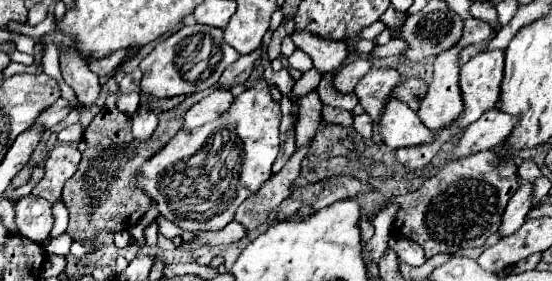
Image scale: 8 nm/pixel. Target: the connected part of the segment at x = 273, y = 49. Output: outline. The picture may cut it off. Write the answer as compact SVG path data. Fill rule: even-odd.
M285 19L281 25L273 32L272 41L268 46L267 55L270 61L279 58L281 54L281 44L284 35L286 35L286 26L291 22L290 19Z

